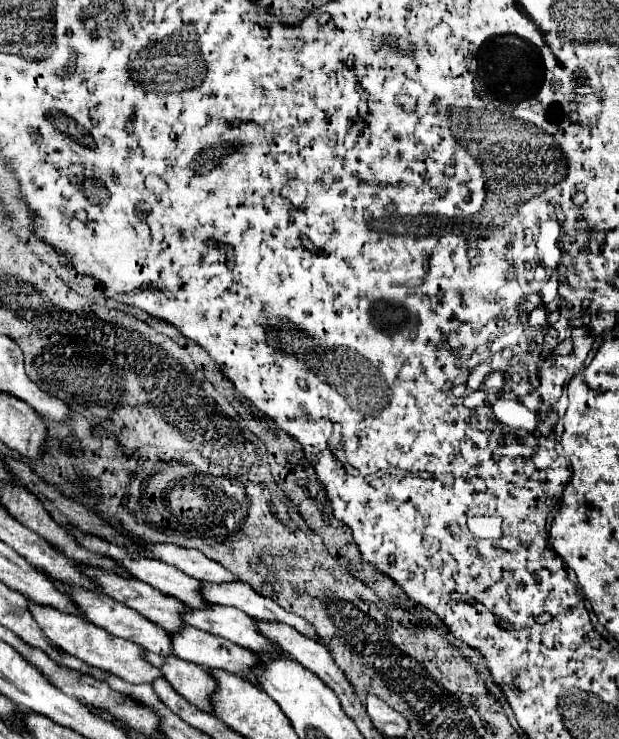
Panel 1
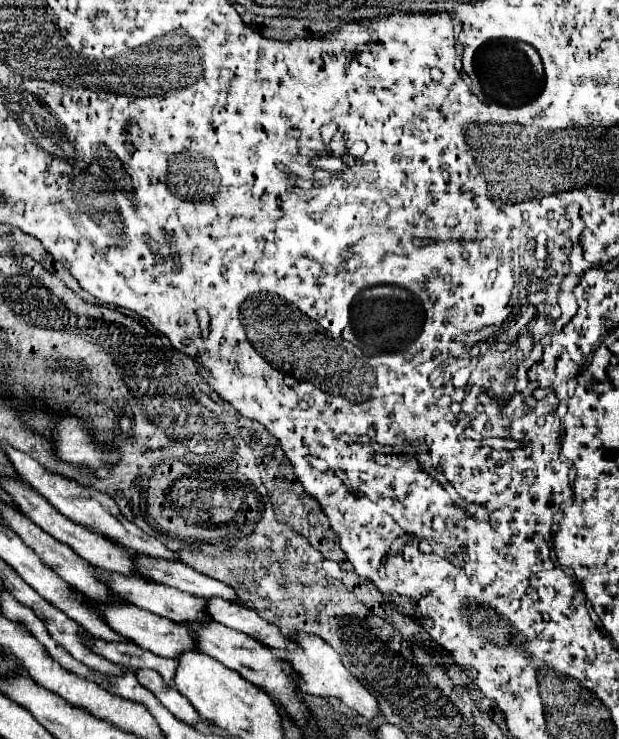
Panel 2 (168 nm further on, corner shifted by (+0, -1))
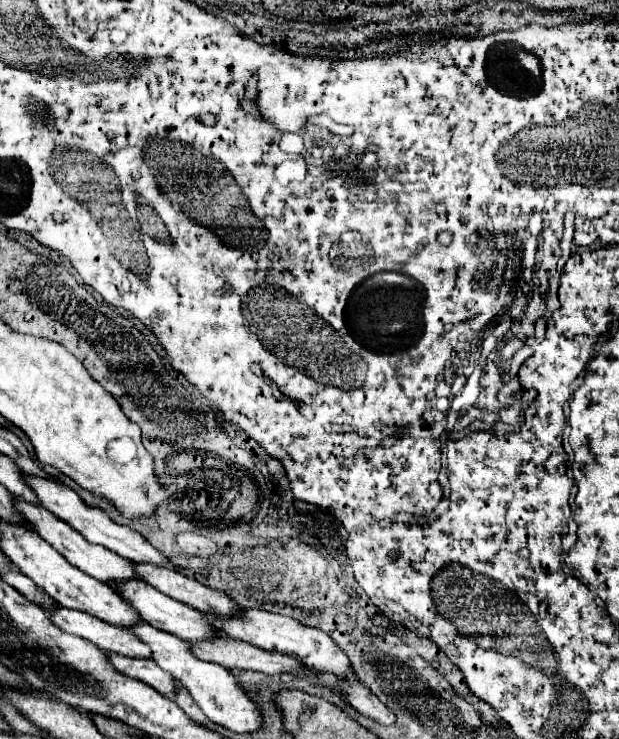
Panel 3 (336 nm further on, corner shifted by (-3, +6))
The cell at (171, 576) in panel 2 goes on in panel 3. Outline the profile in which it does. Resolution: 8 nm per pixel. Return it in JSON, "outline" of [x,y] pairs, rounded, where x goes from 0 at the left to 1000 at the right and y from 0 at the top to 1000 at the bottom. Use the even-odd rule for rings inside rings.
{"outline":[[[36,640],[36,648],[58,667],[58,673],[61,673],[61,678],[65,678],[65,683],[71,689],[84,691],[87,697],[94,697],[97,702],[103,702],[110,710],[116,710],[129,724],[139,727],[139,732],[158,735],[158,737],[165,737],[165,740],[171,740],[171,743],[178,743],[178,746],[184,746],[184,748],[191,748],[191,751],[216,759],[216,762],[246,762],[246,765],[262,765],[262,767],[271,767],[271,770],[278,767],[278,770],[288,770],[291,773],[291,767],[278,765],[271,759],[271,754],[265,754],[242,735],[236,735],[226,721],[213,719],[210,713],[200,713],[200,710],[184,708],[165,689],[142,686],[123,670],[123,664],[116,664],[113,659],[107,659],[100,651],[94,651],[94,648],[74,648],[74,645],[55,645],[55,643],[42,643],[42,640]]]}

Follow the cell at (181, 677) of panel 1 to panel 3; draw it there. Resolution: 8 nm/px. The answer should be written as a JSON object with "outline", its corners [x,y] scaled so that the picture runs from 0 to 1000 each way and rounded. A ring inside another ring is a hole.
{"outline":[[[90,816],[90,829],[81,829],[81,840],[107,857],[149,867],[158,878],[168,878],[168,884],[184,881],[204,889],[242,889],[242,878],[229,873],[213,854],[158,840],[145,829],[107,824]]]}

